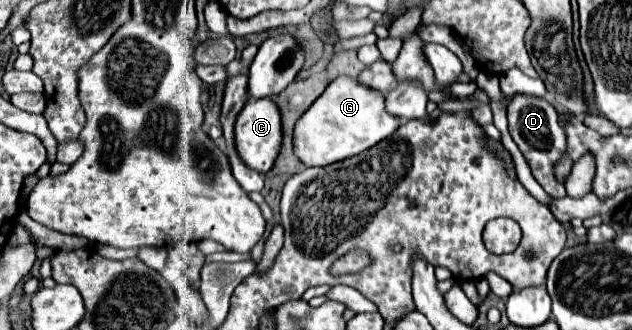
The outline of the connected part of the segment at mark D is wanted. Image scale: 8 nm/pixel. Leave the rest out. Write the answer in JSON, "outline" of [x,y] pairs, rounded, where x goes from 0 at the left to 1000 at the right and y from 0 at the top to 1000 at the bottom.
{"outline":[[[813,288],[804,318],[804,391],[813,433],[823,445],[826,470],[832,476],[842,530],[861,567],[870,597],[892,597],[896,573],[880,536],[880,494],[896,470],[896,409],[883,373],[883,348],[873,312],[858,294],[835,294],[835,288]]]}

